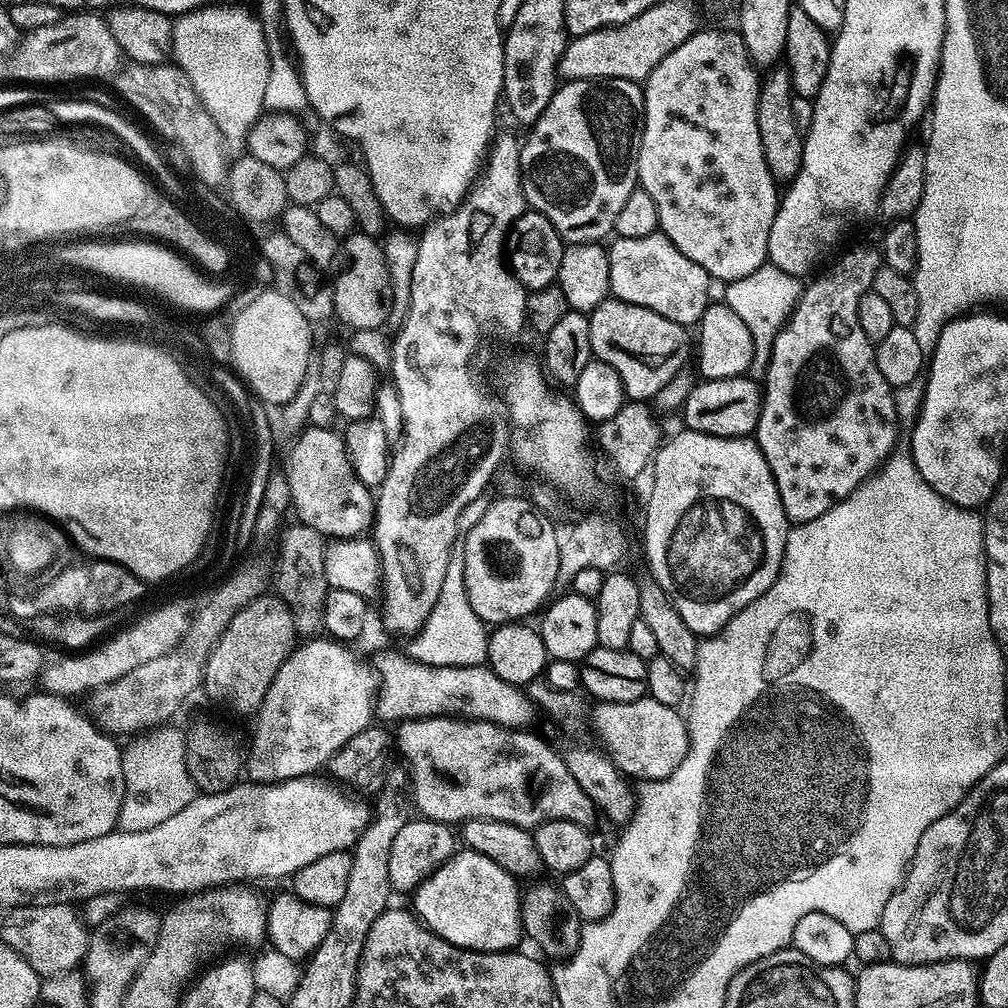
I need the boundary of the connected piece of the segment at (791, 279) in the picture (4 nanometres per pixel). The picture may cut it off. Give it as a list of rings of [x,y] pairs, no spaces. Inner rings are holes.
[[[766,262],[761,268],[754,270],[754,274],[746,274],[746,278],[727,281],[723,288],[723,303],[728,304],[730,310],[734,310],[734,314],[738,314],[738,318],[742,318],[742,322],[746,322],[746,330],[750,330],[750,338],[754,338],[754,354],[752,358],[755,367],[760,370],[767,368],[768,358],[772,353],[773,339],[780,332],[781,325],[791,316],[792,310],[796,307],[796,302],[800,298],[802,291],[801,277],[786,274],[786,270],[778,270],[778,266]]]

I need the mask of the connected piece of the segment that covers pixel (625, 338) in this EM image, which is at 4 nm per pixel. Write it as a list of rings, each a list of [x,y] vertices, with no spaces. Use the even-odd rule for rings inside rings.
[[[609,298],[602,301],[595,310],[588,316],[590,322],[590,346],[592,347],[592,355],[597,360],[606,362],[606,366],[614,366],[614,370],[618,370],[618,378],[622,378],[622,386],[624,387],[625,397],[632,402],[648,402],[651,401],[654,394],[658,394],[658,390],[662,390],[662,386],[666,386],[666,382],[670,382],[679,372],[685,371],[687,362],[690,360],[690,336],[688,340],[689,329],[685,325],[678,322],[670,322],[670,318],[662,318],[662,314],[654,314],[654,310],[646,310],[646,306],[634,306],[630,302],[622,302],[615,298]]]

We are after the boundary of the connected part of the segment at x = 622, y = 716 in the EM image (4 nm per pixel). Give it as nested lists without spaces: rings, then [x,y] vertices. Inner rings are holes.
[[[646,695],[634,702],[597,703],[596,724],[604,735],[603,745],[623,775],[637,781],[664,780],[688,754],[688,726],[676,708]]]

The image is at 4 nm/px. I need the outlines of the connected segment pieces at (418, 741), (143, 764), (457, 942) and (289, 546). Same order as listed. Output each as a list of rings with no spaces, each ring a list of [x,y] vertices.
[[[421,716],[405,720],[394,732],[394,748],[408,763],[406,780],[410,785],[410,800],[421,817],[439,824],[459,826],[465,820],[481,816],[491,820],[505,820],[519,828],[534,830],[539,824],[557,818],[575,824],[587,825],[588,816],[595,817],[597,810],[592,799],[574,782],[574,774],[566,766],[563,755],[555,752],[546,741],[524,728],[507,728],[489,720],[474,720],[450,716]]]
[[[172,726],[159,727],[145,735],[146,738],[135,739],[136,742],[123,751],[124,794],[118,825],[123,832],[148,830],[166,822],[198,794],[187,768],[185,733],[168,727]]]
[[[460,850],[451,856],[433,876],[428,876],[418,885],[414,893],[414,899],[416,899],[414,912],[421,924],[426,925],[430,931],[438,934],[443,940],[450,942],[456,948],[469,948],[475,952],[507,952],[515,949],[519,945],[516,943],[522,940],[522,925],[520,922],[520,898],[522,892],[519,887],[516,889],[516,884],[518,884],[517,877],[510,875],[502,866],[498,866],[498,862],[494,862],[490,858],[486,858],[477,852]]]
[[[293,524],[293,528],[288,526],[283,529],[278,540],[280,553],[277,554],[276,560],[274,556],[274,592],[282,602],[286,602],[290,618],[294,618],[297,637],[312,638],[324,627],[322,610],[326,606],[326,594],[329,589],[324,565],[326,540],[306,524]]]

